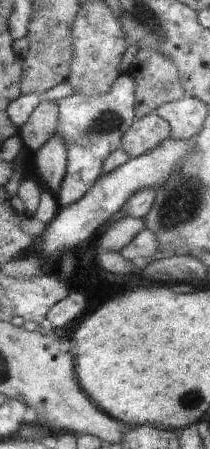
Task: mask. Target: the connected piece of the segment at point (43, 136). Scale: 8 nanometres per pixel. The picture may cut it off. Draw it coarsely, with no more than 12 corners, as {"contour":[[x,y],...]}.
{"contour":[[42,101],[21,126],[36,151],[58,132],[58,106]]}

